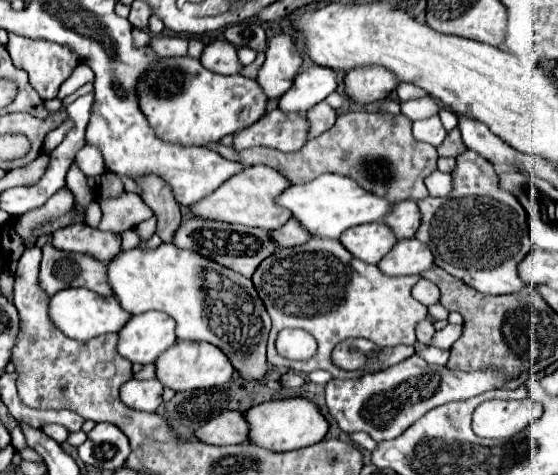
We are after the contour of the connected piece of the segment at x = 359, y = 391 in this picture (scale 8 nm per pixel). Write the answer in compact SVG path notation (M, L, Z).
M412 355L384 371L368 373L360 379L350 381L330 381L326 385L326 405L328 413L336 419L344 433L366 431L376 443L384 439L394 439L402 435L412 423L416 423L430 409L450 403L466 401L484 391L498 389L506 383L506 375L500 371L450 371L446 367L432 367L422 357Z

